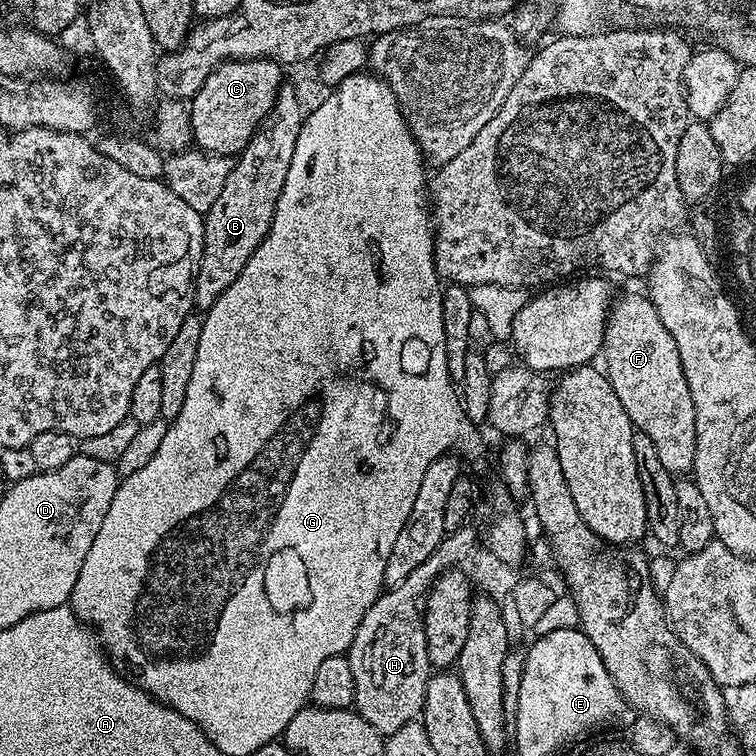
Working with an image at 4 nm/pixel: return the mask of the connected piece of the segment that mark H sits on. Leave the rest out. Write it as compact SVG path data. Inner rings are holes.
M472 526L447 533L434 554L430 554L430 558L426 558L422 566L410 570L410 575L403 580L402 586L381 591L374 606L366 610L354 634L354 642L346 653L350 670L354 670L354 710L385 738L407 723L415 721L424 710L430 675L423 613L428 591L446 569L463 565L463 560L475 548L476 532Z

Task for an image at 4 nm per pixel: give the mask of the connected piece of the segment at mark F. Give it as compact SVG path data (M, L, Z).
M647 295L624 296L619 300L620 297L609 307L608 325L604 331L602 361L608 381L614 386L614 394L618 394L618 402L622 402L633 429L646 434L646 438L654 442L658 459L673 478L683 477L691 473L694 466L696 419L694 398L690 398L690 386L686 386L686 374L682 370L682 358L678 358L678 346L674 338L670 338L670 330L662 326L662 318L658 318L658 310L654 310Z

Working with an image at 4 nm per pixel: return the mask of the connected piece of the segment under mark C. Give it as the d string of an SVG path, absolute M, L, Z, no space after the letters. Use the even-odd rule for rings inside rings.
M225 60L202 82L202 90L192 97L190 111L192 114L192 138L195 147L202 152L212 152L215 156L235 157L248 144L248 140L258 130L262 118L274 106L274 98L282 83L281 65L274 60Z

